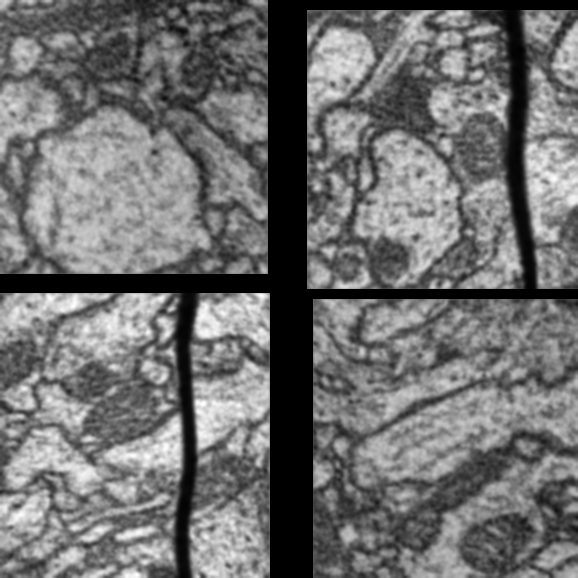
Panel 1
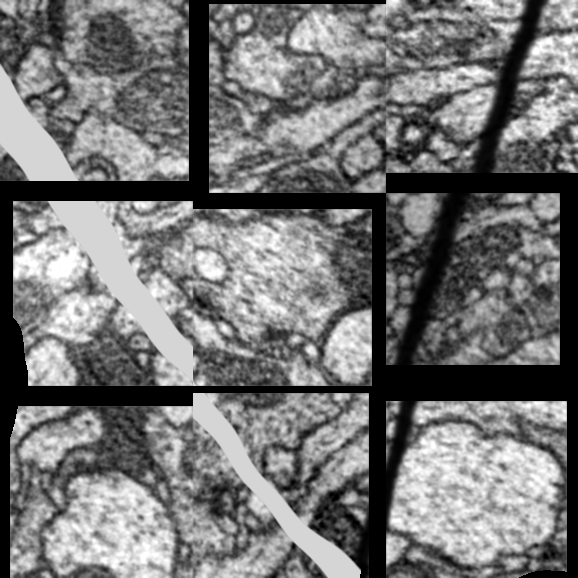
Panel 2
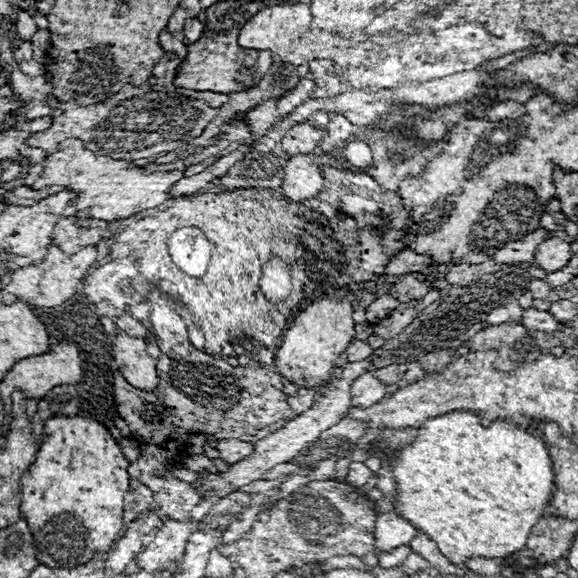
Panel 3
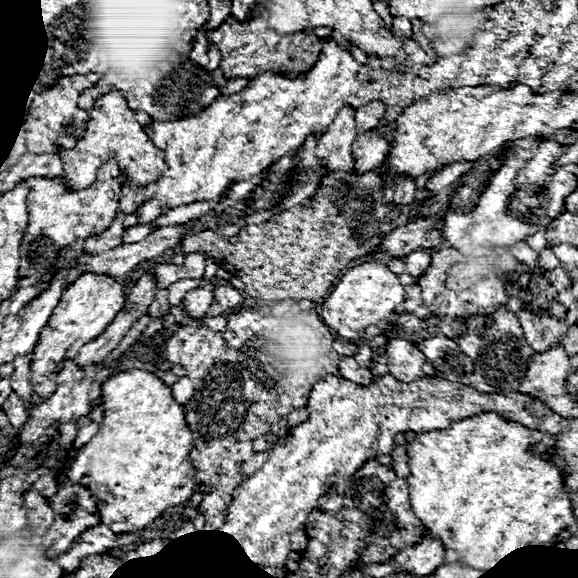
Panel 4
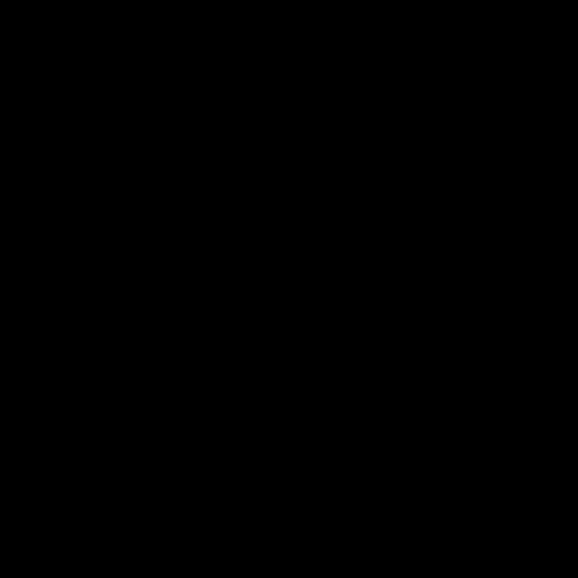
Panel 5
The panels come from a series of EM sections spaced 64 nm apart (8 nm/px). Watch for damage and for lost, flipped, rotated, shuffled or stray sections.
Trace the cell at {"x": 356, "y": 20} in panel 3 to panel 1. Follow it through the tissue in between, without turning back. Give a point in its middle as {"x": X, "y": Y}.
{"x": 338, "y": 312}

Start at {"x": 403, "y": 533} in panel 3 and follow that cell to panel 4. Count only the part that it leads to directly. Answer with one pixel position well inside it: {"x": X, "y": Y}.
{"x": 422, "y": 560}

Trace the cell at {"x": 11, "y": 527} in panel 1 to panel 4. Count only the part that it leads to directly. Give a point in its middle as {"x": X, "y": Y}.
{"x": 58, "y": 223}

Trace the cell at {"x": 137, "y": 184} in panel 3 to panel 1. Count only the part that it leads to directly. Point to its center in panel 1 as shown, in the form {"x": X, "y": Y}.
{"x": 44, "y": 454}

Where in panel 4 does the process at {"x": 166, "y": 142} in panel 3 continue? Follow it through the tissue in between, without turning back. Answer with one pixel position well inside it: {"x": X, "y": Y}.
{"x": 183, "y": 90}

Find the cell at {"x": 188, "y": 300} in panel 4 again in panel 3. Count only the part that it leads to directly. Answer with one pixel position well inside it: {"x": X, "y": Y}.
{"x": 136, "y": 366}

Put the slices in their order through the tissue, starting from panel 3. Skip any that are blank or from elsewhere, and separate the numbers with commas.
3, 2, 1, 4

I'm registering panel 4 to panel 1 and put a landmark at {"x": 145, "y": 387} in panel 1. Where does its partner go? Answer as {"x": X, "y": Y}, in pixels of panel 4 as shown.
{"x": 203, "y": 66}

